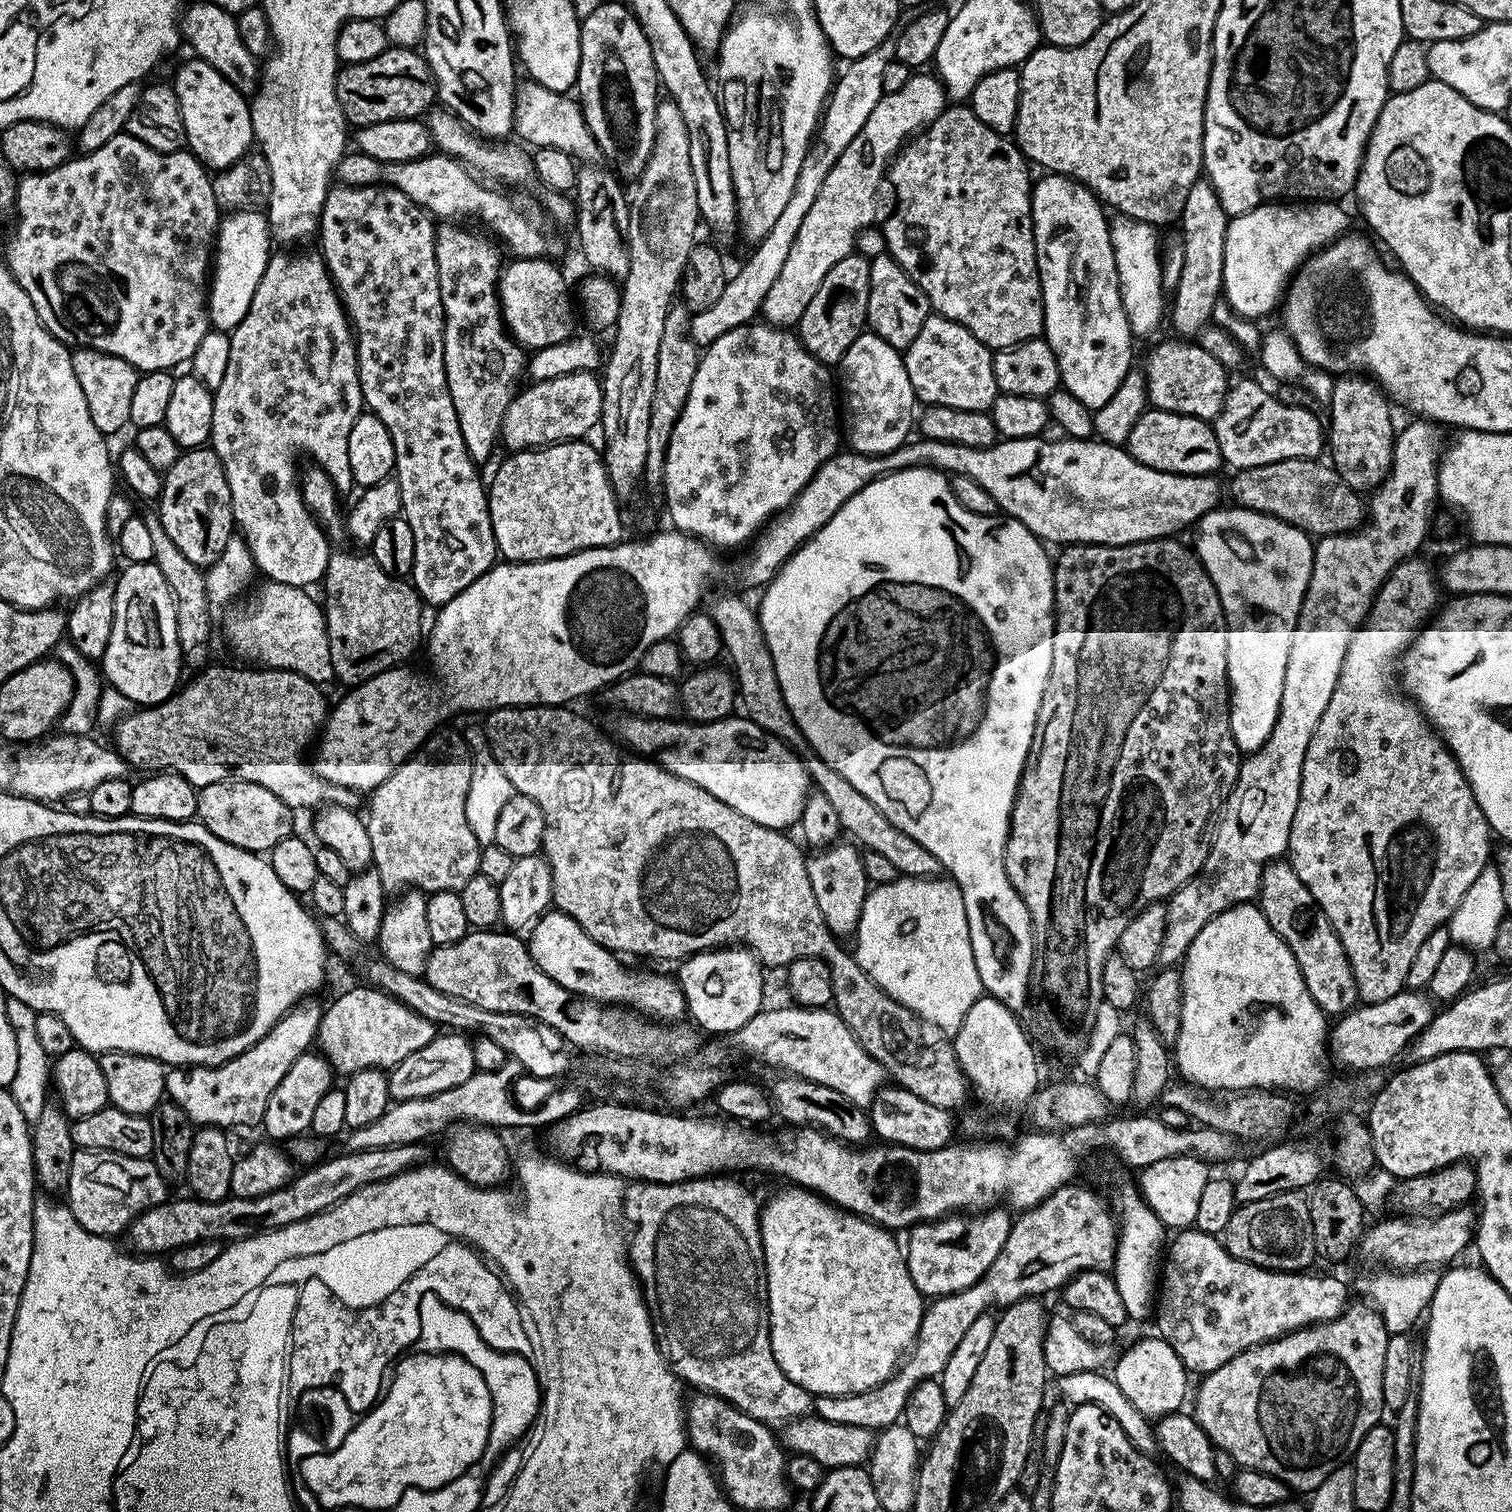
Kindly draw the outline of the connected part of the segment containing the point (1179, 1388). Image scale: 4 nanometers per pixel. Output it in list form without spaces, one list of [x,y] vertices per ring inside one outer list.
[[[1151,1335],[1137,1344],[1130,1345],[1121,1356],[1119,1353],[1115,1357],[1114,1379],[1118,1390],[1122,1390],[1122,1394],[1126,1394],[1130,1402],[1134,1402],[1134,1406],[1143,1416],[1159,1418],[1169,1416],[1172,1412],[1179,1412],[1185,1407],[1184,1399],[1187,1396],[1189,1399],[1190,1396],[1190,1388],[1188,1392],[1190,1373],[1166,1341],[1161,1340],[1159,1335]]]

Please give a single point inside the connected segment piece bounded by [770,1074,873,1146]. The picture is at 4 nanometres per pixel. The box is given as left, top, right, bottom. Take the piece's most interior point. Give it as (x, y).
(804, 1103)

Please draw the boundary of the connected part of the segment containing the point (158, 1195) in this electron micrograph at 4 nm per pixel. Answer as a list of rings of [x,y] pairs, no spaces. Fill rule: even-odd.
[[[78,1150],[70,1166],[66,1207],[86,1231],[96,1236],[116,1238],[140,1213],[169,1199],[168,1188],[169,1181],[164,1180],[162,1174],[158,1174],[158,1166],[154,1166],[150,1158]]]

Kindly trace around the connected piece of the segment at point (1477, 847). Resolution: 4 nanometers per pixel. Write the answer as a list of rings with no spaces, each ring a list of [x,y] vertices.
[[[1409,558],[1396,566],[1372,602],[1371,623],[1357,628],[1352,635],[1352,641],[1346,650],[1346,658],[1342,662],[1340,677],[1334,686],[1334,698],[1330,698],[1330,706],[1326,706],[1326,714],[1322,714],[1322,722],[1318,722],[1318,730],[1314,730],[1314,738],[1306,750],[1306,758],[1302,766],[1298,810],[1294,814],[1294,822],[1290,826],[1290,842],[1286,853],[1287,861],[1292,864],[1294,872],[1298,874],[1298,878],[1305,884],[1306,889],[1310,890],[1314,902],[1325,912],[1330,926],[1335,930],[1337,938],[1341,940],[1344,954],[1352,967],[1357,994],[1359,999],[1366,1004],[1386,1002],[1386,998],[1394,998],[1394,994],[1405,991],[1410,974],[1410,962],[1414,962],[1414,954],[1418,954],[1418,946],[1422,946],[1422,942],[1426,942],[1426,938],[1435,928],[1441,927],[1452,917],[1458,902],[1462,902],[1466,890],[1470,890],[1470,885],[1474,883],[1474,878],[1478,878],[1478,874],[1482,874],[1482,870],[1489,867],[1490,864],[1488,819],[1482,814],[1476,796],[1472,793],[1472,787],[1469,786],[1464,772],[1460,769],[1460,764],[1449,752],[1448,746],[1440,737],[1439,732],[1432,727],[1420,705],[1405,698],[1399,691],[1397,691],[1398,693],[1392,692],[1391,686],[1388,685],[1388,675],[1392,672],[1392,663],[1395,660],[1397,663],[1403,657],[1408,647],[1412,645],[1412,641],[1415,640],[1417,632],[1433,619],[1434,613],[1441,603],[1442,584],[1438,579],[1437,569],[1435,572],[1426,561],[1420,559]]]

